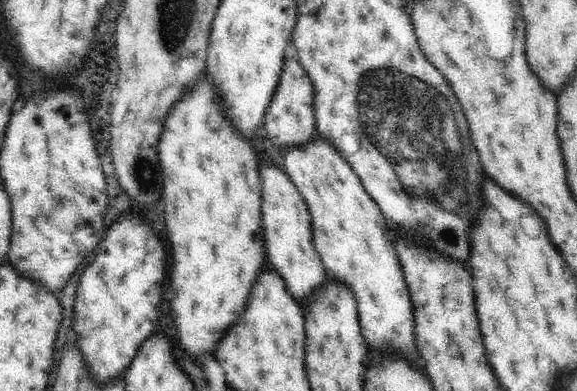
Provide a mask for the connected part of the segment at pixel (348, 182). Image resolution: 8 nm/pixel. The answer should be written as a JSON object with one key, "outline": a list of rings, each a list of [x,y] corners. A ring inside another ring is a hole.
{"outline":[[[318,135],[314,137],[314,141],[308,141],[302,147],[284,149],[284,169],[310,207],[314,227],[314,247],[322,257],[326,273],[330,277],[344,281],[358,299],[358,317],[362,335],[370,341],[370,345],[378,345],[380,351],[388,352],[392,356],[402,351],[408,355],[408,359],[418,357],[414,347],[414,306],[408,295],[408,287],[402,275],[396,249],[392,245],[392,231],[386,227],[386,219],[380,213],[378,205],[364,191],[358,175],[342,159],[338,149],[334,149],[330,141],[322,141],[322,137]]]}

